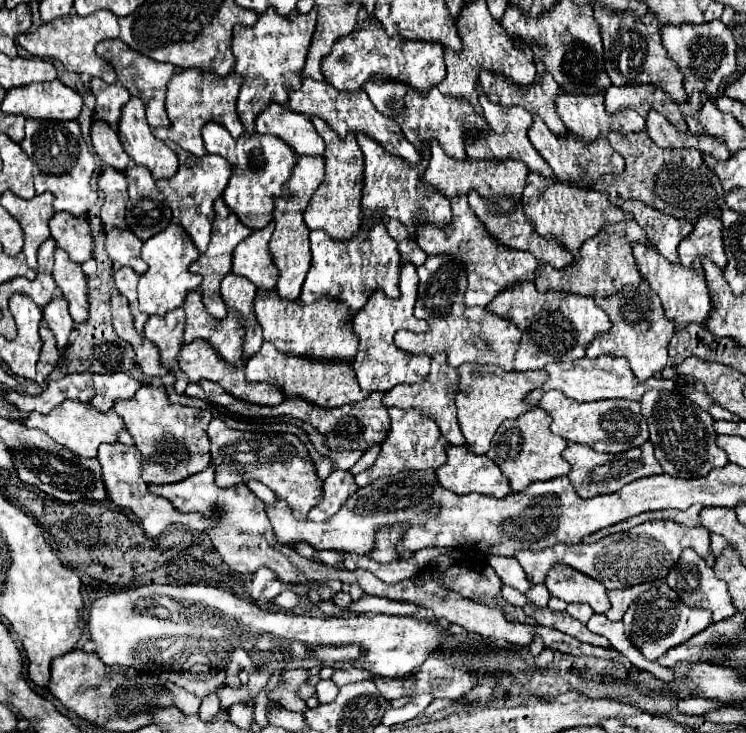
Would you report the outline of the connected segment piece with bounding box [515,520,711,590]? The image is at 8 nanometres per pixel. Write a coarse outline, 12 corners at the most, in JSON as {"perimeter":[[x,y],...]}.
{"perimeter":[[671,520],[597,544],[515,554],[533,584],[555,564],[607,590],[665,580],[683,550],[711,556],[709,530]]}

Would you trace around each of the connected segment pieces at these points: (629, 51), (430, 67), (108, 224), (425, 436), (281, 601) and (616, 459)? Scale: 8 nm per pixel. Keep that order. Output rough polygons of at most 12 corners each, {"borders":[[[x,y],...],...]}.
{"borders":[[[595,4],[613,86],[651,84],[681,104],[683,80],[653,14]],[[361,8],[323,74],[341,92],[443,82],[441,46],[387,36]],[[105,168],[97,180],[105,194],[103,230],[125,228],[127,178]],[[391,408],[391,428],[357,484],[437,470],[447,440],[415,410]],[[293,590],[281,592],[275,602],[291,612],[297,606],[297,594]],[[651,442],[621,454],[569,444],[563,460],[581,498],[663,472]]]}

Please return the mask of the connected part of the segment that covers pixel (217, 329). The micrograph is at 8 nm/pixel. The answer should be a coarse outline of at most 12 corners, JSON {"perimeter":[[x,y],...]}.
{"perimeter":[[187,294],[183,344],[205,340],[225,362],[241,362],[243,328],[237,318],[215,322],[201,294]]}

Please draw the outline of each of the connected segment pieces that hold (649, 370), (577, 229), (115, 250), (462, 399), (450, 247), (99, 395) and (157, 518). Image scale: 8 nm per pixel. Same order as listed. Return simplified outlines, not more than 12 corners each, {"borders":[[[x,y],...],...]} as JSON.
{"borders":[[[647,286],[595,302],[613,326],[587,358],[627,358],[639,382],[667,366],[675,324]],[[527,176],[523,212],[573,260],[605,224],[633,218],[603,192]],[[127,228],[107,232],[105,250],[115,268],[147,272],[143,242]],[[457,368],[465,446],[487,454],[495,430],[525,414],[543,370]],[[455,198],[447,230],[423,226],[427,256],[465,266],[465,306],[537,280],[533,254],[497,244]],[[93,374],[91,408],[107,412],[141,384],[127,374]],[[101,444],[107,500],[131,510],[157,538],[173,524],[201,532],[201,514],[181,514],[141,480],[135,446]]]}

